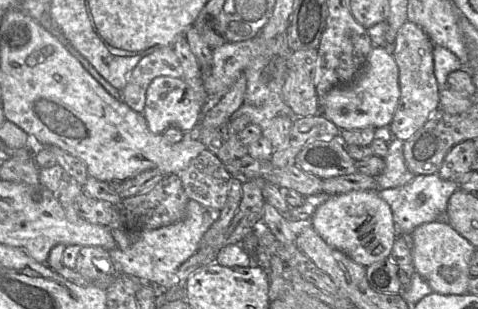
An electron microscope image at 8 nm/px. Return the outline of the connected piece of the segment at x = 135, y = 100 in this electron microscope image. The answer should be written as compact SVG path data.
M172 47L156 50L138 62L128 77L127 85L120 92L121 100L132 110L143 113L147 89L160 76L182 79L182 66Z

